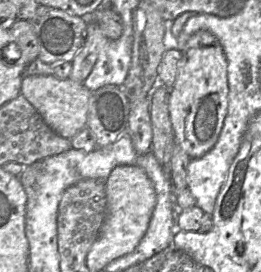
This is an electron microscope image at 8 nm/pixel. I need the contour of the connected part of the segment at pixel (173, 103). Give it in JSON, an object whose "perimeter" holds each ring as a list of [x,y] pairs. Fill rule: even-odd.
{"perimeter":[[[201,30],[194,33],[181,51],[177,76],[170,89],[169,115],[174,134],[174,144],[178,144],[191,159],[200,158],[216,144],[228,110],[227,60],[219,40],[211,32]]]}

